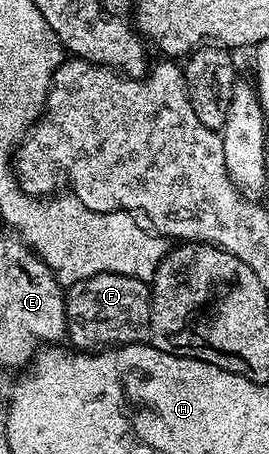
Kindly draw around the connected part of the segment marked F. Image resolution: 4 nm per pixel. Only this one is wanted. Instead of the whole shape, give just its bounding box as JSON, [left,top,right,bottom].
[65,274,151,350]

